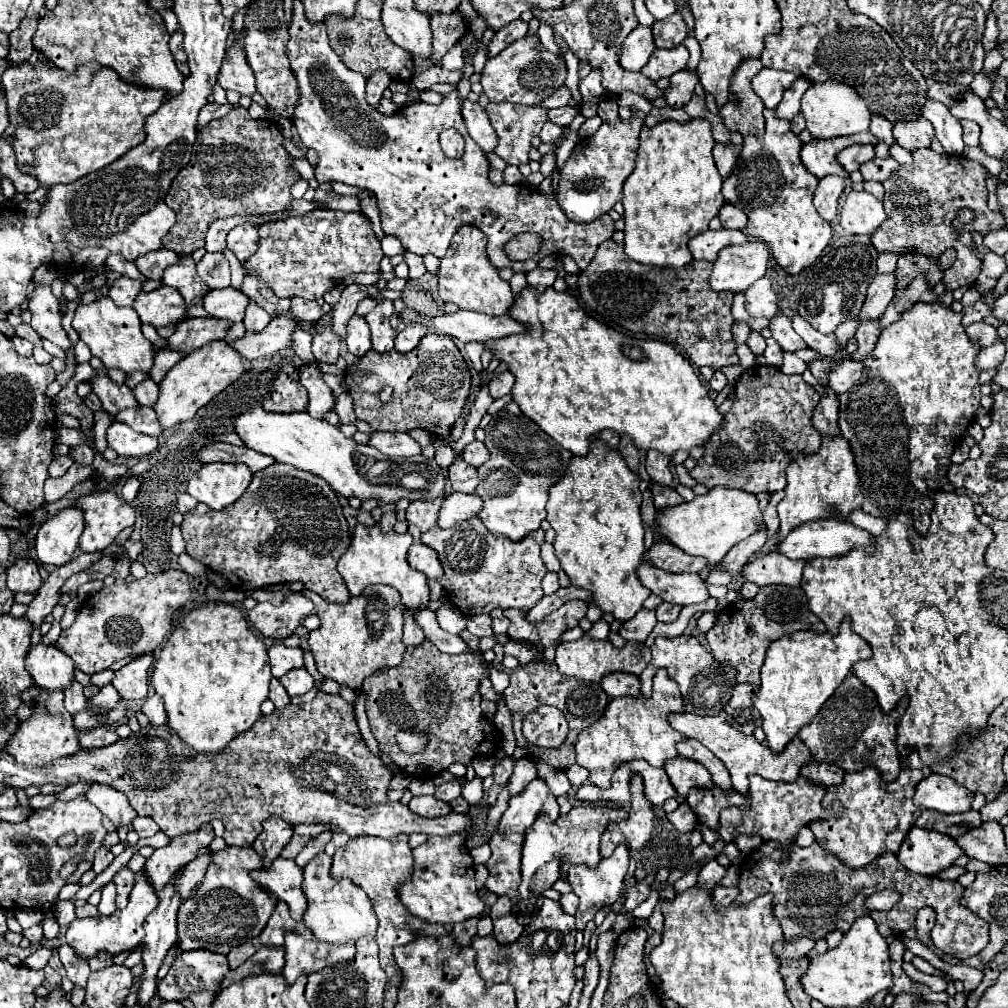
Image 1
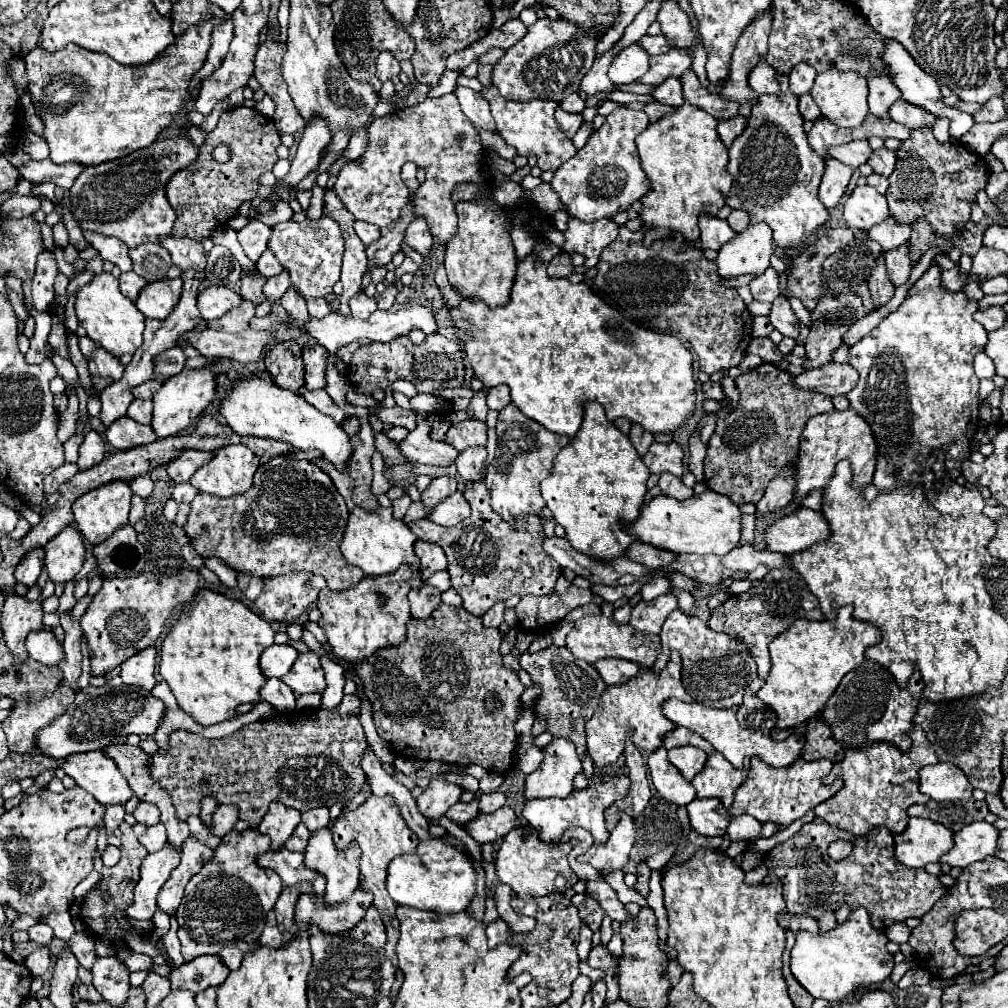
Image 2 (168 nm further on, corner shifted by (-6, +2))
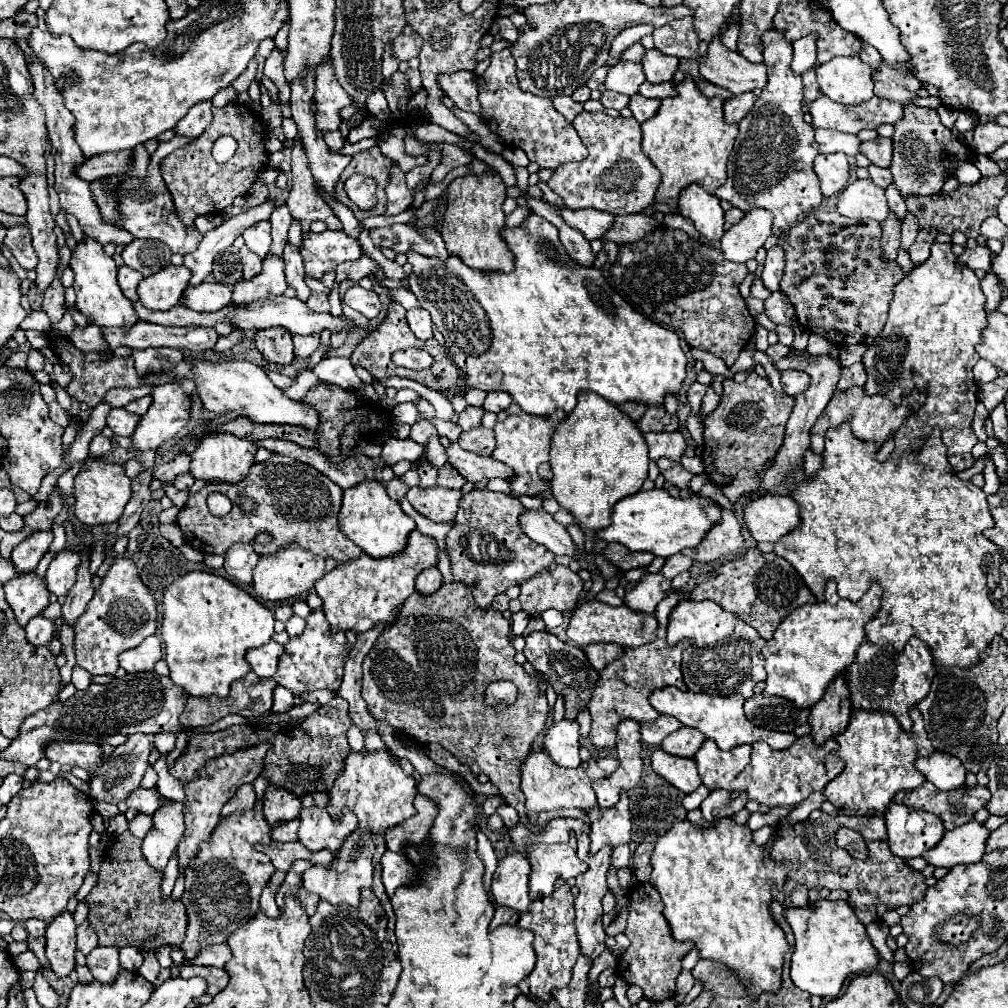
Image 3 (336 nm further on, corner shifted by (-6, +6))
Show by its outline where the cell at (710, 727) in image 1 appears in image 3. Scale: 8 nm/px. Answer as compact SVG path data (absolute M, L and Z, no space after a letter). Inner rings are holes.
M664 687L664 689L656 689L652 691L652 695L648 697L650 705L658 711L658 713L666 713L676 717L682 725L688 727L696 727L700 729L708 739L716 741L718 747L722 749L732 749L736 745L744 745L744 743L756 743L756 741L766 741L772 749L788 749L794 743L794 735L788 733L780 733L780 731L768 731L762 727L752 725L742 711L744 705L744 697L742 695L730 695L730 697L716 697L716 695L706 695L706 693L692 693L692 691L680 691L678 687Z

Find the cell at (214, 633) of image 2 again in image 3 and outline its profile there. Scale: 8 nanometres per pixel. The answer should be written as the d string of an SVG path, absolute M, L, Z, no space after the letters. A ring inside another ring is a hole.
M190 571L170 583L164 589L162 609L160 631L166 645L170 679L194 697L226 697L230 683L250 671L244 659L246 651L268 643L276 621L274 613L252 595L228 579L206 571Z

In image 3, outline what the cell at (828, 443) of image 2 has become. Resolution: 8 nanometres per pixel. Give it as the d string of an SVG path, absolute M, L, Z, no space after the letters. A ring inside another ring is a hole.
M850 387L846 391L836 391L836 395L830 399L828 407L824 409L824 413L818 417L818 421L814 423L814 427L810 429L810 439L812 439L812 451L822 453L824 451L824 435L828 429L844 423L846 419L852 423L852 433L856 437L860 437L862 441L872 441L878 447L882 447L882 443L886 441L888 435L892 435L894 431L898 431L898 427L902 425L902 415L906 413L904 405L894 405L890 399L884 399L884 395L868 395L864 391L864 387Z

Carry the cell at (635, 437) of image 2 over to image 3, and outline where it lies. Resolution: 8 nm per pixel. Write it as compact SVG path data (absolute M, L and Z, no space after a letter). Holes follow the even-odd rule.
M650 405L644 417L638 421L638 427L642 433L652 431L676 431L678 429L678 417L670 415L662 405Z

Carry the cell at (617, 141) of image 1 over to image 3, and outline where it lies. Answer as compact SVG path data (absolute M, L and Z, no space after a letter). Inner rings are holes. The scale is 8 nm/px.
M588 111L578 113L572 123L590 155L580 163L560 165L552 173L548 187L558 193L570 209L594 207L612 215L632 215L648 209L654 203L654 193L660 185L660 171L640 147L640 123L634 117L624 119Z

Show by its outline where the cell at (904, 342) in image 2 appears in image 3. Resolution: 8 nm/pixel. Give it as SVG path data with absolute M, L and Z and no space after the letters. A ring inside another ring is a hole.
M934 243L930 257L916 265L894 289L894 299L890 303L888 323L880 337L884 341L876 341L864 353L864 367L868 373L866 391L868 393L884 393L894 403L900 403L914 387L928 395L926 403L912 415L908 415L902 427L896 433L896 449L892 457L900 457L906 451L920 451L926 437L934 429L934 425L948 425L948 463L954 471L964 471L974 465L972 447L978 443L976 435L972 433L972 417L974 407L978 403L978 385L974 383L972 367L980 359L976 355L976 343L980 341L980 331L986 323L986 309L984 309L984 295L980 291L980 279L974 275L972 269L960 265L958 257L952 253L952 243Z

